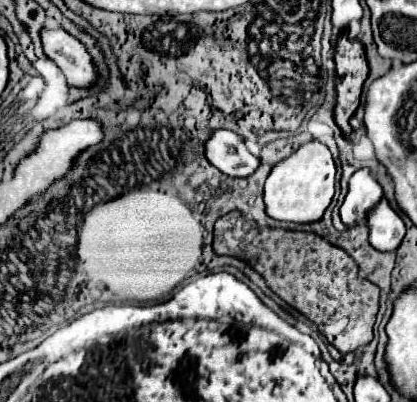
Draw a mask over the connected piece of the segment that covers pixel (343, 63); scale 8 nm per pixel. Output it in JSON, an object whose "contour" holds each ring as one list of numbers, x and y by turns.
{"contour":[[343,34,337,42,335,50,335,64,337,64,337,104,335,104,335,122,341,128,343,136,351,136,353,126,349,120,353,118,357,106,363,82,369,74,365,48,357,40,347,40,347,34]]}

